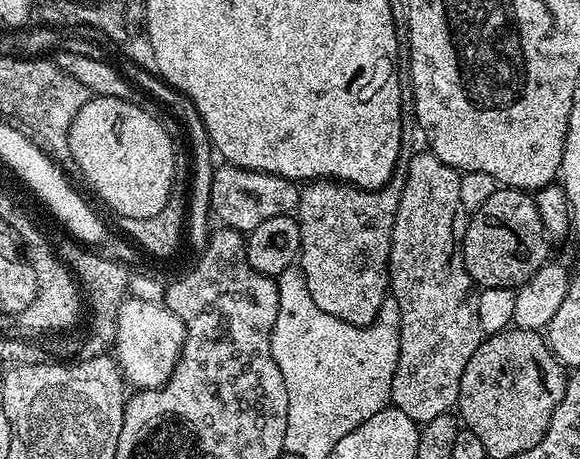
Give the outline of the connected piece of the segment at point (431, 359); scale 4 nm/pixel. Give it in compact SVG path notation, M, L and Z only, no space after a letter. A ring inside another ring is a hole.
M430 151L420 153L410 163L405 190L396 203L396 222L392 228L392 246L388 256L388 280L390 296L398 303L398 311L402 315L402 327L390 401L418 423L449 412L459 402L462 371L466 371L470 355L474 355L482 340L474 282L464 262L464 236L470 213L462 207L462 198L458 196L459 182L460 173L457 170L442 163L442 159Z

